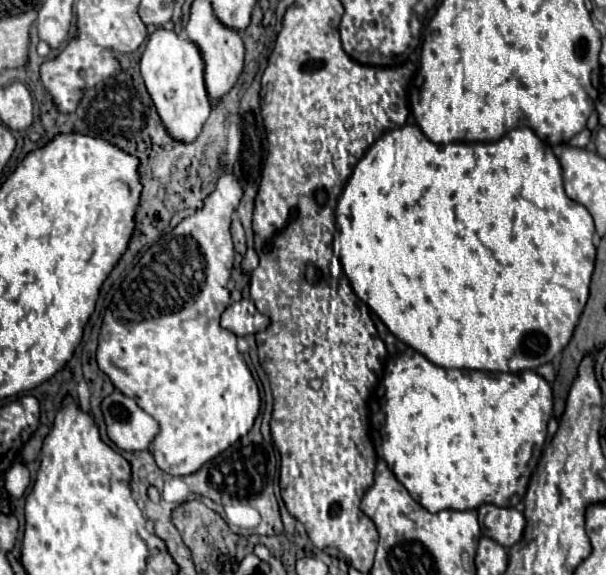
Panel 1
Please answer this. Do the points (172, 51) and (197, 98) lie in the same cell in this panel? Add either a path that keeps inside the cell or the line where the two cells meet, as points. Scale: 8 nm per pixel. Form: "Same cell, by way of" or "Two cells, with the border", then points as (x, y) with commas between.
Same cell, by way of (189, 79)

